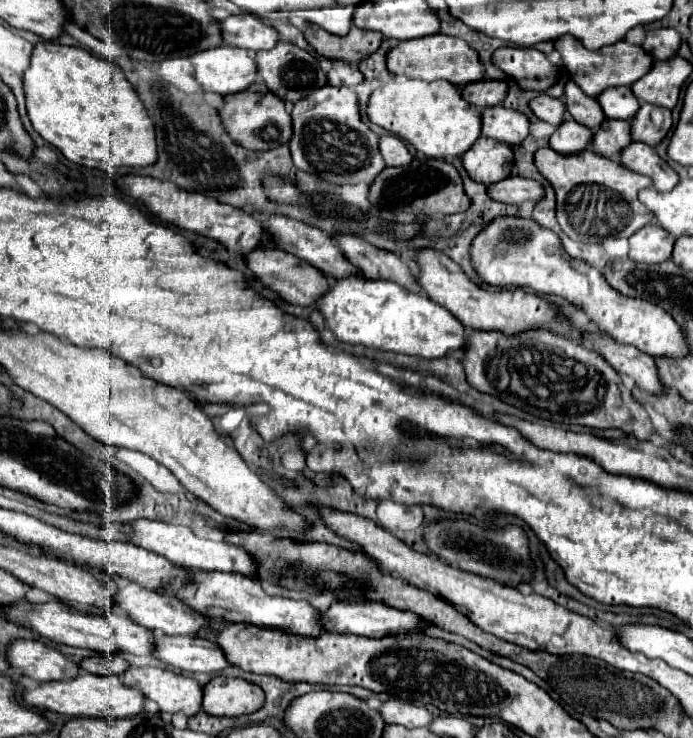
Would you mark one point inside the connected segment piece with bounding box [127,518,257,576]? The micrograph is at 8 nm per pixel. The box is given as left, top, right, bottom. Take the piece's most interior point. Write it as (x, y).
(178, 543)

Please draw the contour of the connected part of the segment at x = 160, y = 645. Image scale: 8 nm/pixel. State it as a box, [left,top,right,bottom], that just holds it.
[153,634,229,672]

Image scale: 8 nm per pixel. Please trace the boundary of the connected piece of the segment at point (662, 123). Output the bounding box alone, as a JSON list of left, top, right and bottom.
[629,104,673,146]

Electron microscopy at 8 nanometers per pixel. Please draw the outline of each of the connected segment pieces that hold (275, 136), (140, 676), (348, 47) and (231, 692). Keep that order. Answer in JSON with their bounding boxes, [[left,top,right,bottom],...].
[[219,90,291,150],[121,668,201,716],[305,24,383,64],[203,676,265,716]]

